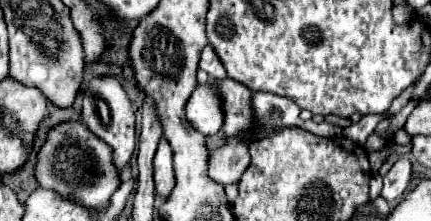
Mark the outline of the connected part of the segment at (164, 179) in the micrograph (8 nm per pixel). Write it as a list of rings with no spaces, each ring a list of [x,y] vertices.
[[[164,137],[154,157],[154,183],[156,183],[156,193],[164,199],[170,197],[170,191],[176,185],[174,169],[172,169],[172,149]]]

